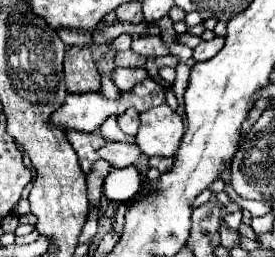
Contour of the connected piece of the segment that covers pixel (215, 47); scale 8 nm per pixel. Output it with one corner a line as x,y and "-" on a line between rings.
215,37
213,41
203,41
193,49
193,59
195,61
207,61
209,57
215,57
217,51
223,47
223,37

